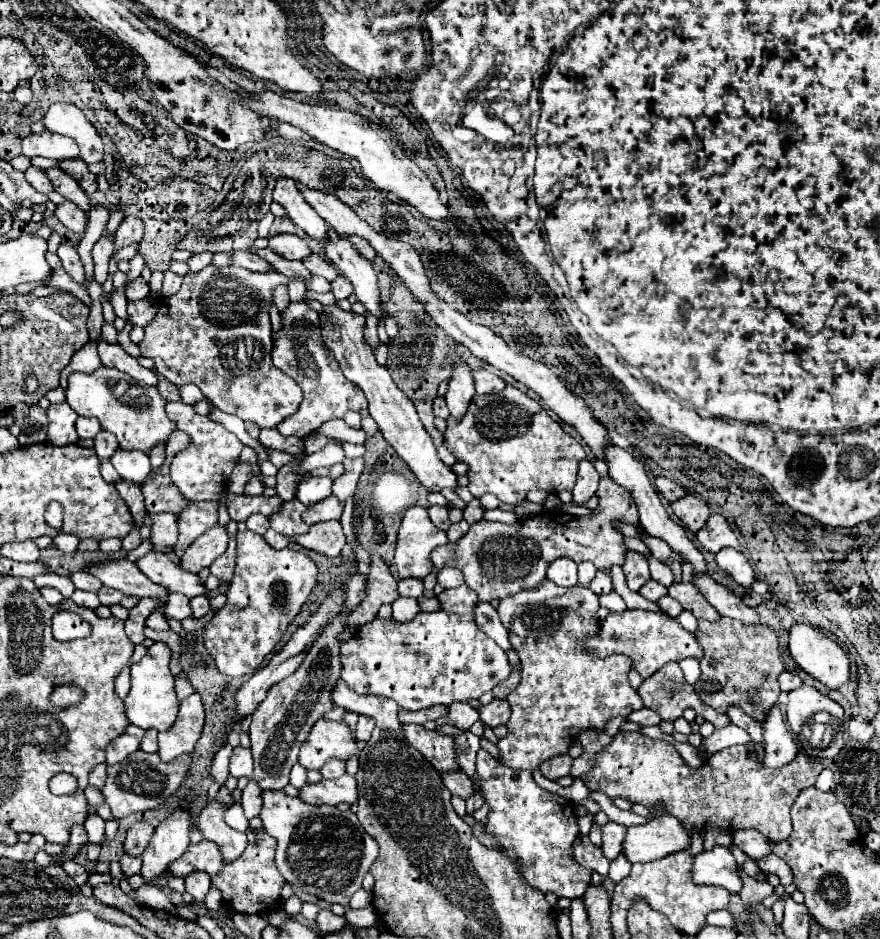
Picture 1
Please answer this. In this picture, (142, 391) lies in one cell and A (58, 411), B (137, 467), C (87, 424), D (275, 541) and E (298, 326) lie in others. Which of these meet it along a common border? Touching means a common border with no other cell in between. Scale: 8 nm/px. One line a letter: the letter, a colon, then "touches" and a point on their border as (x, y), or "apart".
A: touches (71, 408)
B: touches (134, 449)
C: touches (92, 418)
D: apart
E: apart

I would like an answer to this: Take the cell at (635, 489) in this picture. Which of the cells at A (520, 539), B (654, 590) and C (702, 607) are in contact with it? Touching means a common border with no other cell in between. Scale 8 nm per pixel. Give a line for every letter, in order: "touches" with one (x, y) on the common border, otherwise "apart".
A: touches (629, 495)
B: apart
C: touches (690, 564)

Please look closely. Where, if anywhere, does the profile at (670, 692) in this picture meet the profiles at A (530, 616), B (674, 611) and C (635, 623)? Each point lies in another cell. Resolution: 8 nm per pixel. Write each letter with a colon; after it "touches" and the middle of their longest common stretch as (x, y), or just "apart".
A: touches (639, 697)
B: apart
C: touches (661, 668)

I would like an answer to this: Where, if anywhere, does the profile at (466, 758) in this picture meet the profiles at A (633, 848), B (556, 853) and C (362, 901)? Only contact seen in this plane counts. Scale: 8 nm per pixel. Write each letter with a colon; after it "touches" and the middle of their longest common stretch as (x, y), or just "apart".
A: apart
B: touches (474, 762)
C: apart

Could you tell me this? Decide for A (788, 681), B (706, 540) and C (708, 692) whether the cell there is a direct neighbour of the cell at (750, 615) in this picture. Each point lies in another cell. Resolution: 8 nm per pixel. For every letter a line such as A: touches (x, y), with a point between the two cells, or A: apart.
A: apart
B: apart
C: touches (740, 621)

